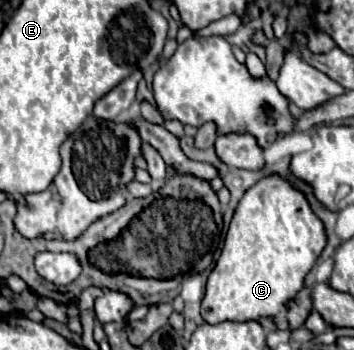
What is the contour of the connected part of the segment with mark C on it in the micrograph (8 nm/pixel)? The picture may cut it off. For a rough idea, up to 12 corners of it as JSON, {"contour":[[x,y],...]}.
{"contour":[[263,178],[235,210],[203,320],[285,312],[325,248],[305,196]]}

